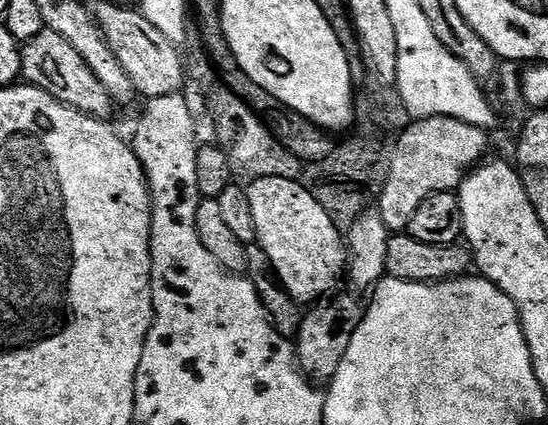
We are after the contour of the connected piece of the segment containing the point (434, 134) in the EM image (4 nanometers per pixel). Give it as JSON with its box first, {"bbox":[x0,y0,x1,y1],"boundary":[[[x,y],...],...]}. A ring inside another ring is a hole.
{"bbox":[379,117,489,232],"boundary":[[[455,117],[413,119],[397,139],[387,185],[383,185],[379,200],[379,213],[389,232],[408,232],[415,209],[419,209],[431,193],[457,191],[466,175],[488,156],[485,154],[489,151],[489,135],[486,128],[467,125],[467,121]]]}

